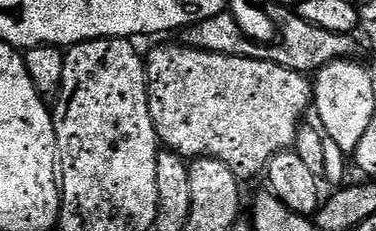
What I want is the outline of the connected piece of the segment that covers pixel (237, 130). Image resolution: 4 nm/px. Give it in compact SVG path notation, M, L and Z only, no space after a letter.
M181 43L162 44L159 48L154 48L149 53L145 53L146 61L146 89L148 90L148 106L152 114L154 129L158 135L161 147L163 149L175 152L176 155L185 158L187 161L198 159L199 156L216 158L224 162L232 170L232 174L238 176L239 181L246 182L249 176L261 177L270 165L270 160L276 154L291 151L298 137L299 130L304 126L302 120L306 116L306 111L310 112L314 98L314 90L311 81L305 75L291 68L280 66L271 60L253 60L243 56L225 56L224 54L212 54L211 52L201 52L195 48L188 48Z

